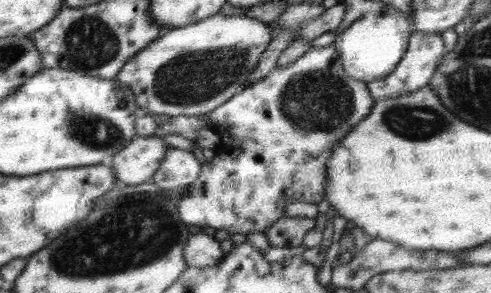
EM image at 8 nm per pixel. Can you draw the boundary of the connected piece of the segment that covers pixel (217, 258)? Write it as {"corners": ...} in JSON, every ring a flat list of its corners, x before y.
{"corners":[[203,232,191,234,183,248,183,257,187,261,187,266,200,269,219,264,225,256,219,244,215,236]]}

